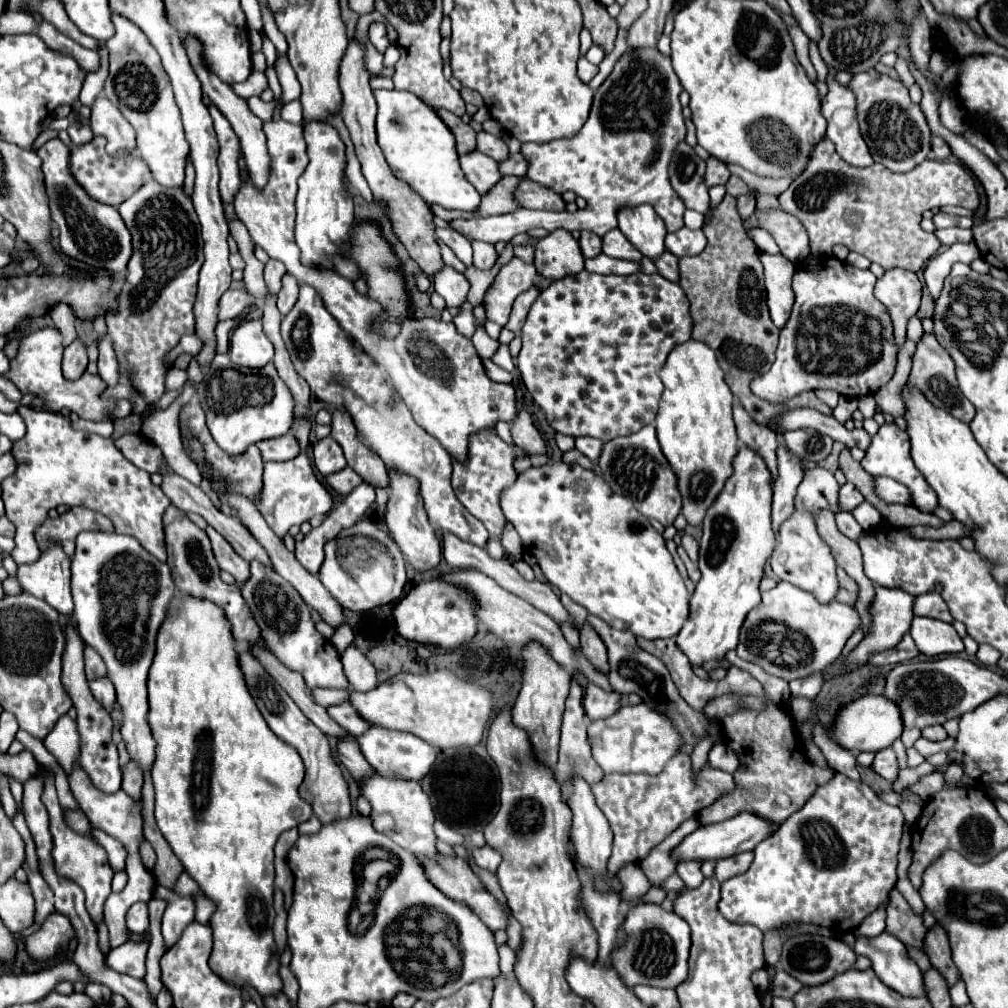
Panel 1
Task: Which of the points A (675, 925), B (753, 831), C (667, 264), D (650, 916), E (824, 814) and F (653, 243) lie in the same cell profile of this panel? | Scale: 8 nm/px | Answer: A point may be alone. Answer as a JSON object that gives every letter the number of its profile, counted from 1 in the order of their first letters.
{"A":1,"B":2,"C":3,"D":1,"E":4,"F":5}

